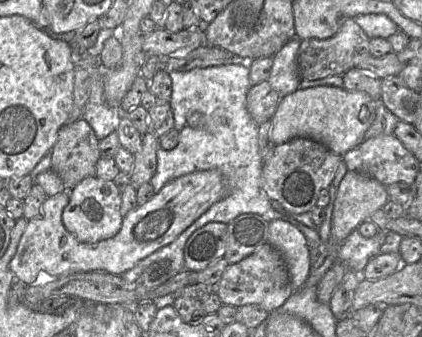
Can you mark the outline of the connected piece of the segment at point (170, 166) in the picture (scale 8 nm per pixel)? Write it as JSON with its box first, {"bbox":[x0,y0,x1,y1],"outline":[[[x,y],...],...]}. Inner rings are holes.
{"bbox":[121,62,348,283],"outline":[[[249,62],[195,68],[189,71],[169,73],[172,80],[172,95],[169,104],[174,114],[174,129],[179,131],[178,145],[171,150],[157,150],[157,169],[150,180],[157,193],[170,181],[203,170],[218,170],[226,180],[226,196],[214,203],[205,213],[185,229],[174,241],[156,250],[139,261],[132,269],[121,276],[129,283],[135,283],[151,264],[169,260],[174,268],[185,270],[184,246],[188,238],[199,228],[210,222],[222,222],[227,225],[237,216],[245,213],[259,214],[268,222],[282,219],[295,225],[306,237],[309,249],[320,251],[322,243],[330,243],[332,238],[332,217],[337,188],[348,172],[342,161],[329,186],[330,201],[325,207],[326,217],[320,228],[311,228],[300,219],[277,211],[261,186],[262,157],[258,141],[258,125],[252,119],[246,107],[247,93],[251,88]],[[199,111],[206,118],[203,129],[196,130],[187,126],[187,112]]]}

